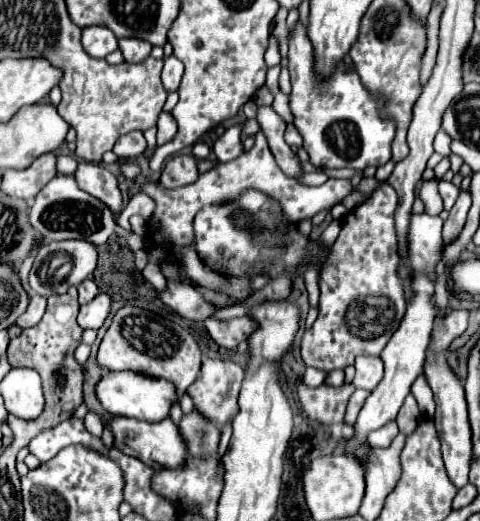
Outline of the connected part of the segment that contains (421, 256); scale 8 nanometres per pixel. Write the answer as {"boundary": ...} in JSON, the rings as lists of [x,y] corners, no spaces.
{"boundary":[[[411,215],[411,233],[409,233],[409,261],[415,273],[423,273],[437,283],[435,267],[443,255],[443,237],[441,237],[443,219],[423,215]]]}

